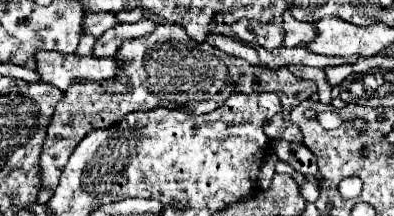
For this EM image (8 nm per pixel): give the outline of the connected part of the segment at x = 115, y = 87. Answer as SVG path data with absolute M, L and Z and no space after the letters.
M157 25L157 29L145 37L129 39L121 45L115 55L121 61L117 77L109 81L77 81L71 85L63 99L57 103L57 109L47 127L47 139L41 151L41 189L55 189L61 169L65 169L69 155L75 151L79 141L95 129L109 129L125 119L133 111L149 111L155 107L181 109L191 115L205 115L221 107L233 93L265 93L273 91L281 99L281 113L277 113L265 129L271 139L285 139L303 143L301 131L289 121L289 113L301 101L317 93L315 81L297 79L287 67L277 71L253 67L245 59L231 57L209 43L197 43L191 39L181 25Z

